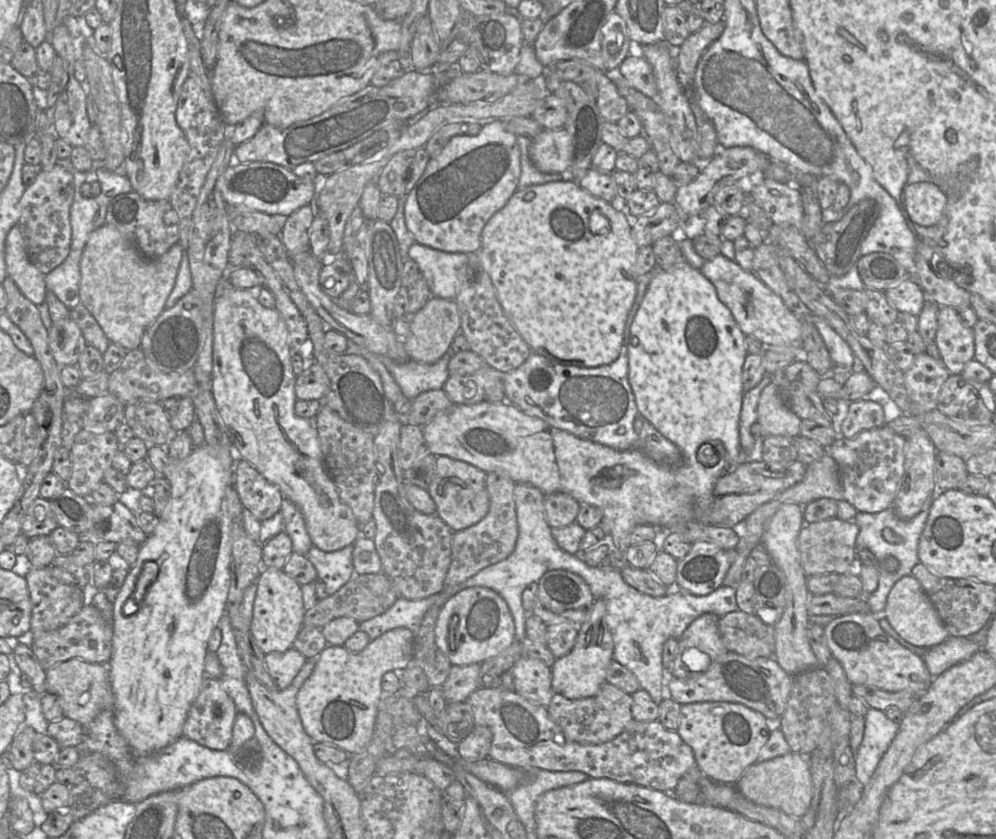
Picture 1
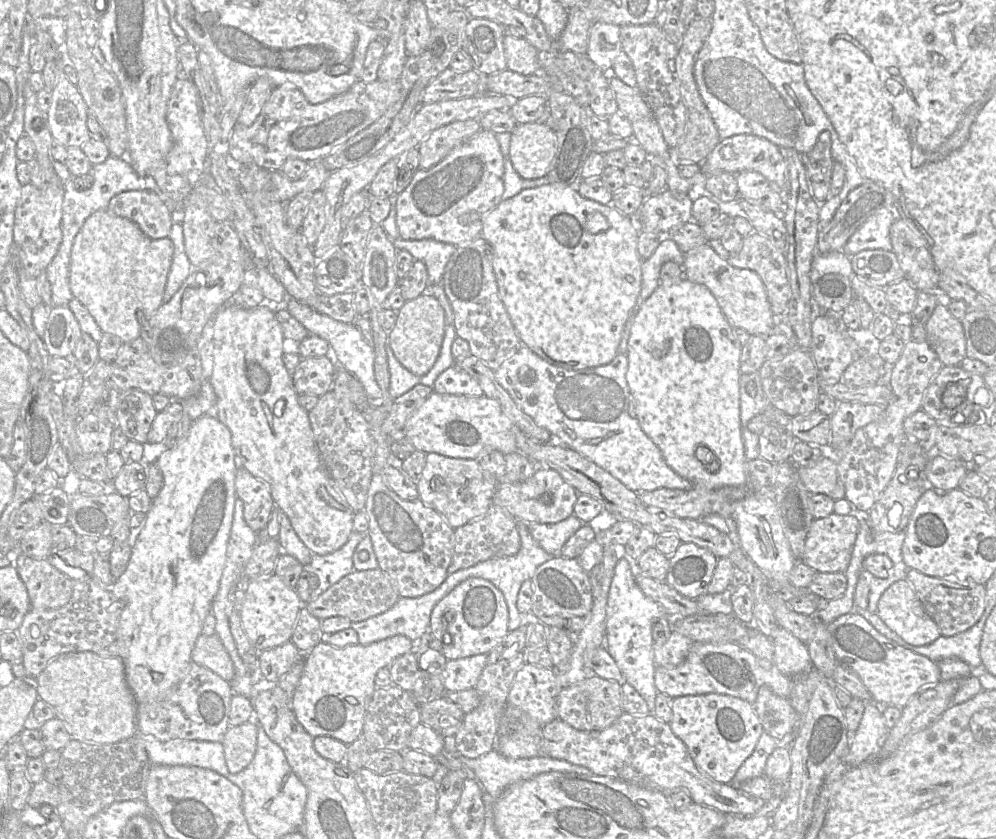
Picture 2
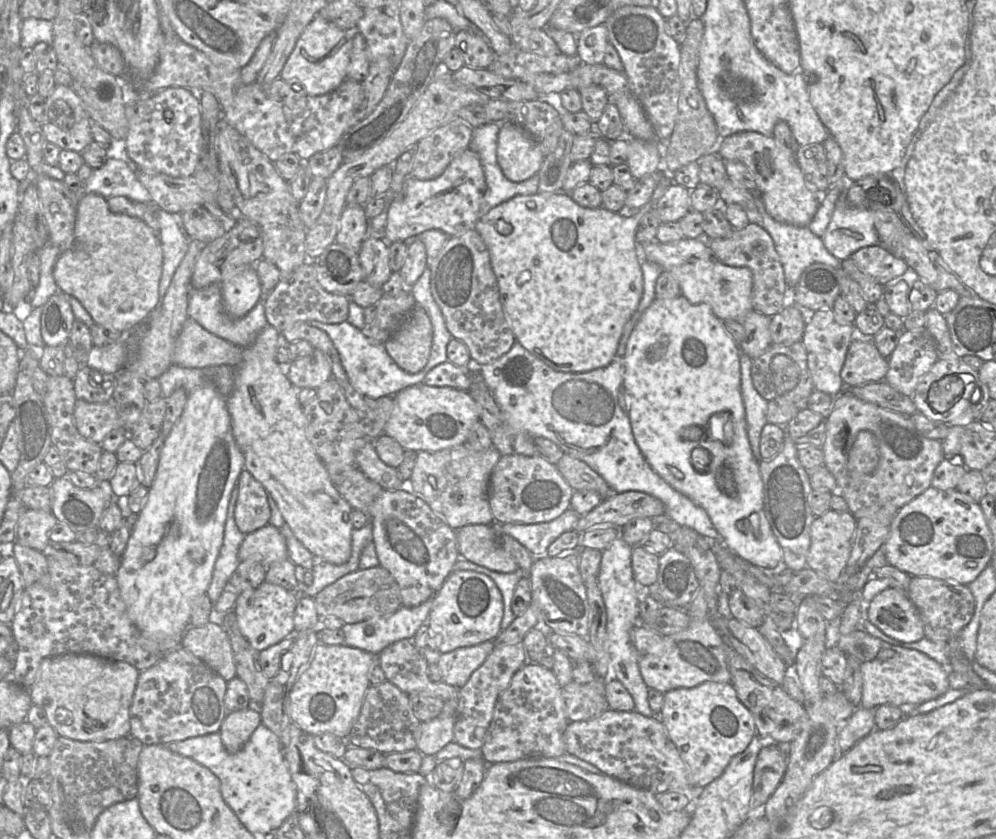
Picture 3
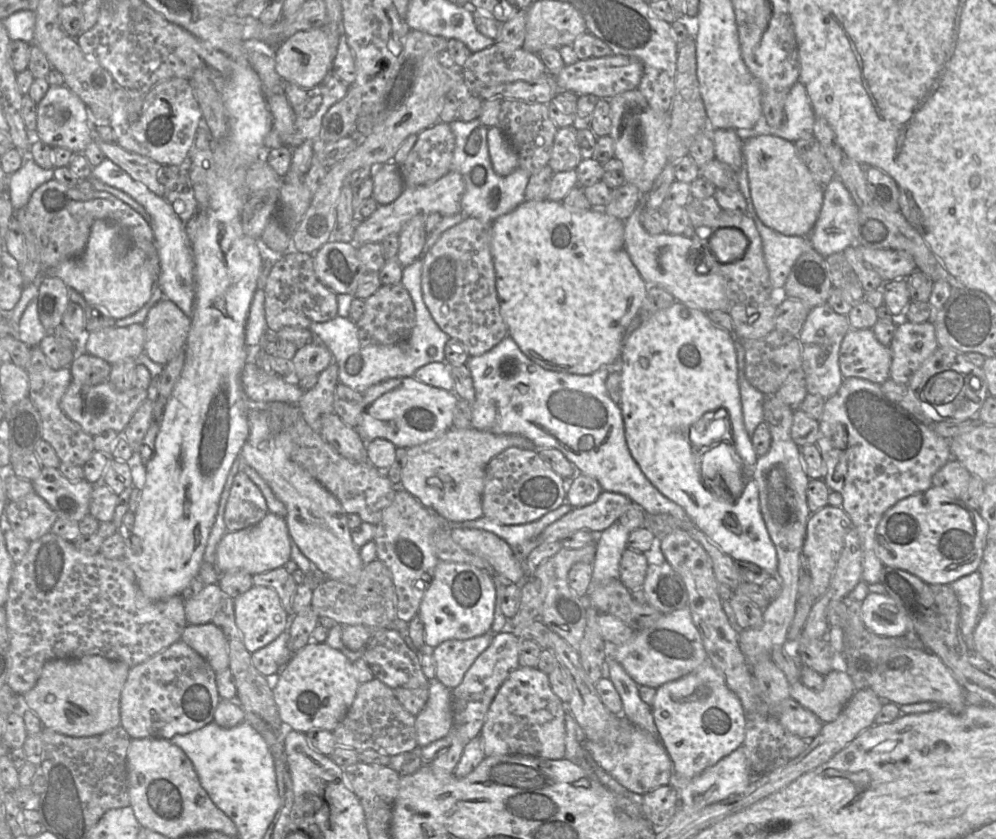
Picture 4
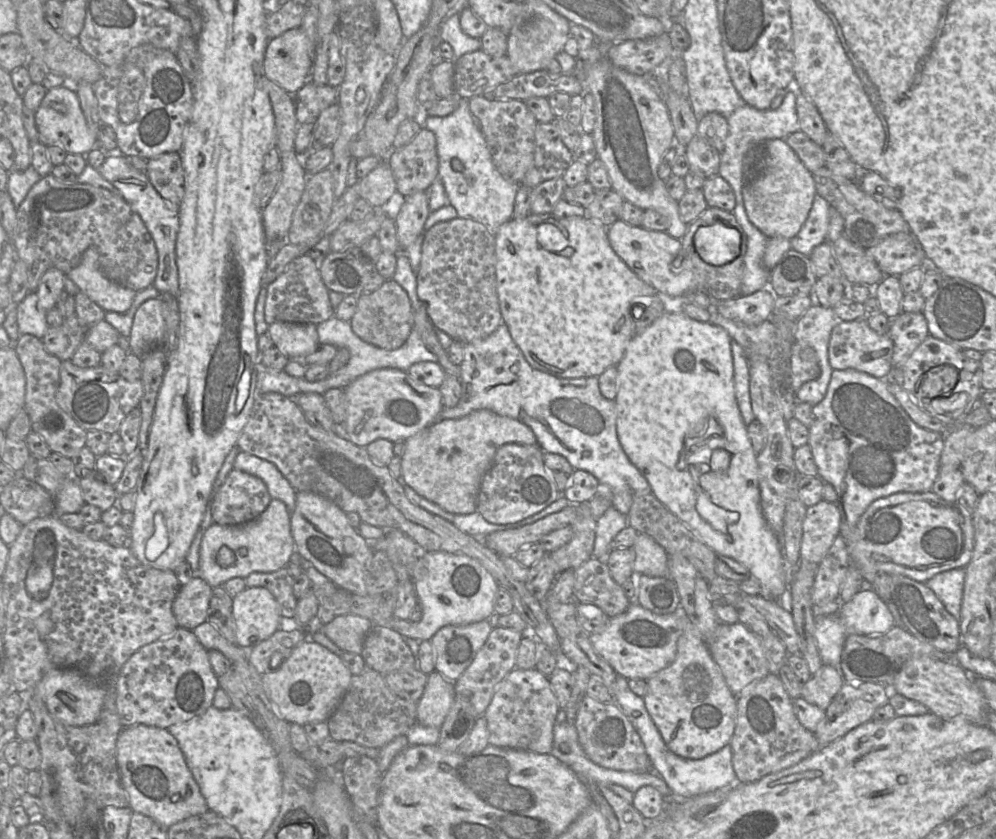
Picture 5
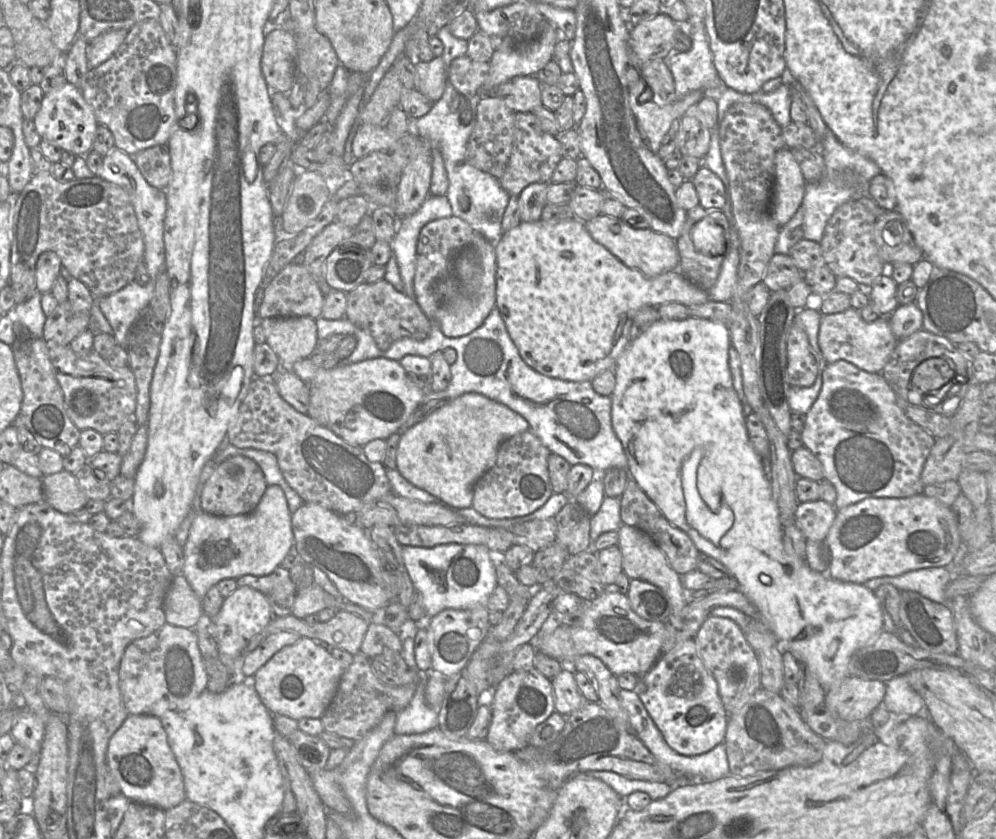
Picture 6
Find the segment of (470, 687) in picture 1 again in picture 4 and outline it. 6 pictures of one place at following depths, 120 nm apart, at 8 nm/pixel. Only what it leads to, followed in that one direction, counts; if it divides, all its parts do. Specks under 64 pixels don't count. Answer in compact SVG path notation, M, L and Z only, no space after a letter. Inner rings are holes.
M489 631L470 639L450 639L433 649L436 661L436 678L449 689L463 680L477 657L491 644L495 633Z

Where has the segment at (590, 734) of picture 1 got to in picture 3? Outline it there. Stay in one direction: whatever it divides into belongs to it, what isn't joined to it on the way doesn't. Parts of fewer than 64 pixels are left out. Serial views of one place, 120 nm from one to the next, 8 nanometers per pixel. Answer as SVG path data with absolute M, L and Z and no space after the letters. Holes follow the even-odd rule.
M596 677L586 684L579 684L572 680L562 687L566 717L569 722L590 720L609 709L605 680Z

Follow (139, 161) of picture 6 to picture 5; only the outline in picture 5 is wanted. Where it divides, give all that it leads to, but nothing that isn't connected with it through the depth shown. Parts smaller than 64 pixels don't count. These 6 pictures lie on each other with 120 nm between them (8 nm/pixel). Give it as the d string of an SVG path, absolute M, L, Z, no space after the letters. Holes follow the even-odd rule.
M178 152L148 159L146 175L163 198L177 206L181 204L185 195L185 172Z

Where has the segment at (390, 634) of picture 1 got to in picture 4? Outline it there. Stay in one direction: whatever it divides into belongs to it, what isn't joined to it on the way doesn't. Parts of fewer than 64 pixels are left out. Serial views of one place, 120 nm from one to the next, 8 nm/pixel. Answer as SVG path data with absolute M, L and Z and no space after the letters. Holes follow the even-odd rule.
M311 640L291 656L272 688L282 721L307 733L311 729L333 731L353 703L359 684L352 661L325 642Z

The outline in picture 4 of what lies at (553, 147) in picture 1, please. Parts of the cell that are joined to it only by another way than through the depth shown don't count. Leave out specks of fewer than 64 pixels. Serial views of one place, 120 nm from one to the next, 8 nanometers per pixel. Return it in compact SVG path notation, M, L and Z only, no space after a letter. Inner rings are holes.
M488 128L487 142L492 166L498 175L508 176L518 168L518 154L499 128Z

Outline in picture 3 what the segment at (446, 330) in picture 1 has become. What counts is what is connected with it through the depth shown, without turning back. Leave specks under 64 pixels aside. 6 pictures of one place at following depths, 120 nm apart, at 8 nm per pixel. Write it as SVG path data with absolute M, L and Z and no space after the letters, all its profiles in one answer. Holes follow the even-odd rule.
M416 304L399 329L384 343L394 362L405 372L415 374L427 364L431 352L433 327L425 309Z

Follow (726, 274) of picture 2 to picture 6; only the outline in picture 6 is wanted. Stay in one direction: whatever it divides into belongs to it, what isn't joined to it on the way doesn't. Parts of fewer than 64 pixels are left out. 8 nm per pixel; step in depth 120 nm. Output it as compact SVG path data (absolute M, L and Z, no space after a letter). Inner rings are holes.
M600 214L585 222L591 237L609 250L624 265L637 270L645 276L655 277L663 273L677 270L680 263L676 240L650 228L636 229L621 218Z

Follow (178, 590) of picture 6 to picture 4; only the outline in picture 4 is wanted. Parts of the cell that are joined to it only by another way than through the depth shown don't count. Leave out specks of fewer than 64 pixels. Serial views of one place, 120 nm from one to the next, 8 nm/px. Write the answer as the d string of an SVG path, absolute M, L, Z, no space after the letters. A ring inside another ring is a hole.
M211 583L205 584L203 589L193 598L185 600L184 609L188 624L212 622L223 594L226 593L218 583Z

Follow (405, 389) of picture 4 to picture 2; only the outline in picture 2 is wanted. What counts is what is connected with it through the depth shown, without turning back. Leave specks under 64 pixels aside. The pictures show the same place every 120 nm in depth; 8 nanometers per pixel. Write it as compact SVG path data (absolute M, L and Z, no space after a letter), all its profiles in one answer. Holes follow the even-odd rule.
M433 391L407 421L403 431L416 450L451 458L476 459L484 449L495 449L503 455L518 452L515 428L518 427L491 398Z

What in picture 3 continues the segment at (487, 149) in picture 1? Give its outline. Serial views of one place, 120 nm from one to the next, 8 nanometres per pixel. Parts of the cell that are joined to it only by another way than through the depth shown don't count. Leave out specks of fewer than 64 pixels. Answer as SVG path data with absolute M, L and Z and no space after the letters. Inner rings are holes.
M470 148L459 153L445 171L431 180L407 177L403 189L394 195L387 214L384 239L388 242L409 241L426 230L438 229L448 236L461 235L475 228L484 213L487 184L479 155Z

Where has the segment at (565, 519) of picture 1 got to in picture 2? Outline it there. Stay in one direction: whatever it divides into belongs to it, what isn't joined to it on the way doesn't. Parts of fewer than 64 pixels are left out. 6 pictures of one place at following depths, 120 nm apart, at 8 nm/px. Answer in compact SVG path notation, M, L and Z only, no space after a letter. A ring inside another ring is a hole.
M538 467L524 482L500 483L494 493L494 504L505 508L516 520L526 523L554 524L574 514L579 493L554 470Z

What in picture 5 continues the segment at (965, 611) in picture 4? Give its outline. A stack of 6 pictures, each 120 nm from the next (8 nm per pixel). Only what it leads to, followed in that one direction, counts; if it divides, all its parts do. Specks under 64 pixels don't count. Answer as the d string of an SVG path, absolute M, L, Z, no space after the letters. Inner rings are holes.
M965 567L940 572L924 583L958 622L961 617L964 580Z

